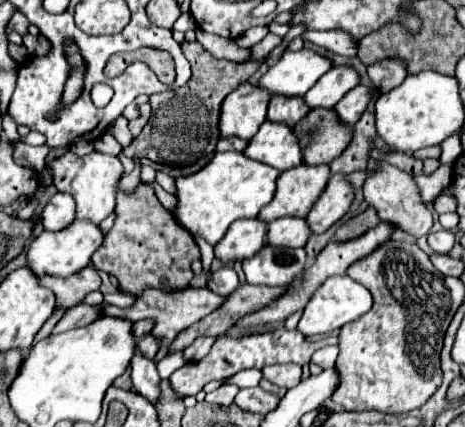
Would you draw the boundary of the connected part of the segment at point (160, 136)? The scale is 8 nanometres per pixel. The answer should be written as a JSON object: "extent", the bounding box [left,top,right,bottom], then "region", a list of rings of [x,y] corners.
{"extent":[125,43,261,165],"region":[[[181,43],[183,55],[189,59],[193,75],[187,85],[175,91],[163,91],[151,95],[149,103],[153,107],[149,123],[143,131],[125,147],[127,157],[147,157],[157,163],[167,165],[189,165],[195,163],[203,153],[213,151],[213,143],[219,141],[219,107],[221,101],[243,81],[247,81],[261,63],[247,61],[247,63],[233,63],[227,59],[217,59],[211,55],[201,43]]]}

